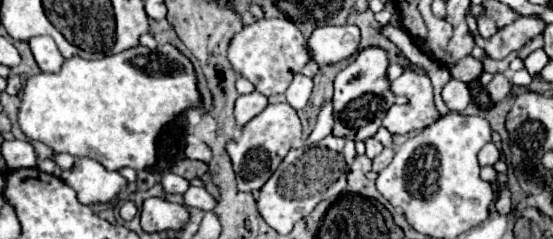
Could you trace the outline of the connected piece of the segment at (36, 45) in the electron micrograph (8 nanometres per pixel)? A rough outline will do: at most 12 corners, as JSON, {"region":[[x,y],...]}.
{"region":[[50,36],[28,40],[42,72],[60,72],[64,62]]}

